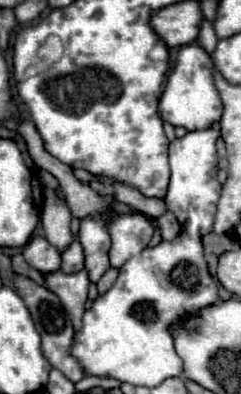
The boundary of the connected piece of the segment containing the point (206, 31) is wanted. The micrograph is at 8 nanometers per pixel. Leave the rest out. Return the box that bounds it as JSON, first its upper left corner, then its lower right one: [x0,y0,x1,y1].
[199,21,217,53]

